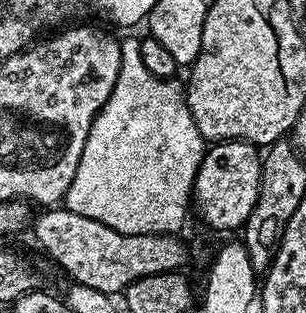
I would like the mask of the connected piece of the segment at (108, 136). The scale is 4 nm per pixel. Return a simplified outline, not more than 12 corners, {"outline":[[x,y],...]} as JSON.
{"outline":[[141,38],[93,117],[64,209],[171,234],[207,149]]}

